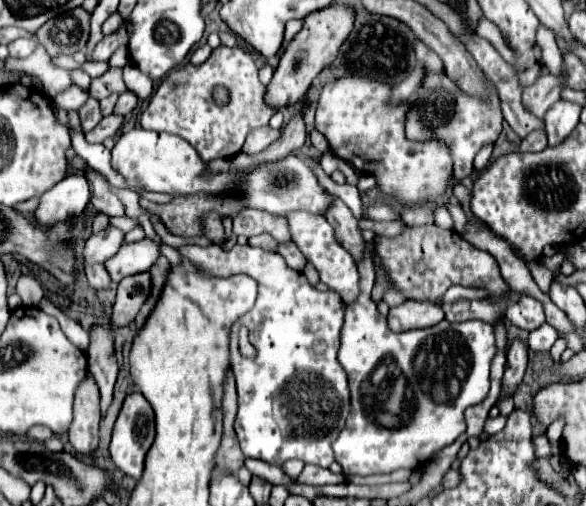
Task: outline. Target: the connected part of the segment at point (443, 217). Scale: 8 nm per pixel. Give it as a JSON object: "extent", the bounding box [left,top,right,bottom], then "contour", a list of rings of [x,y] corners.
{"extent":[434,207,454,229],"contour":[[[438,207],[434,211],[434,223],[442,229],[452,229],[454,227],[454,221],[452,221],[452,215],[446,211],[446,207]]]}

